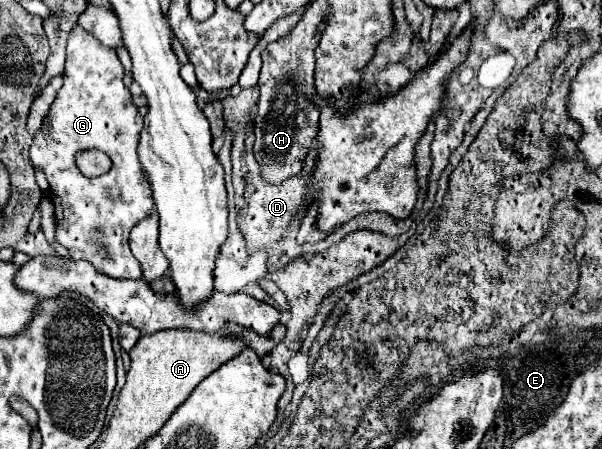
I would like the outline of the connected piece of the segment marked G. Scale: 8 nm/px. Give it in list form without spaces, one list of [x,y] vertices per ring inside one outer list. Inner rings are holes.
[[[76,24],[76,28],[72,28],[70,32],[66,66],[62,76],[64,84],[58,90],[46,118],[42,120],[42,124],[48,124],[48,130],[40,128],[34,134],[34,142],[30,146],[32,166],[36,170],[42,170],[50,184],[50,200],[56,208],[56,240],[70,250],[72,260],[86,260],[98,272],[110,278],[142,278],[140,262],[134,258],[128,246],[128,234],[136,226],[136,220],[142,220],[144,216],[154,212],[150,182],[136,154],[140,130],[144,128],[144,118],[138,114],[138,108],[132,104],[132,96],[122,82],[124,68],[116,52],[100,44],[100,40],[80,28],[80,24]],[[92,148],[106,152],[112,160],[110,172],[96,178],[84,176],[76,166],[76,154],[80,150]]]

